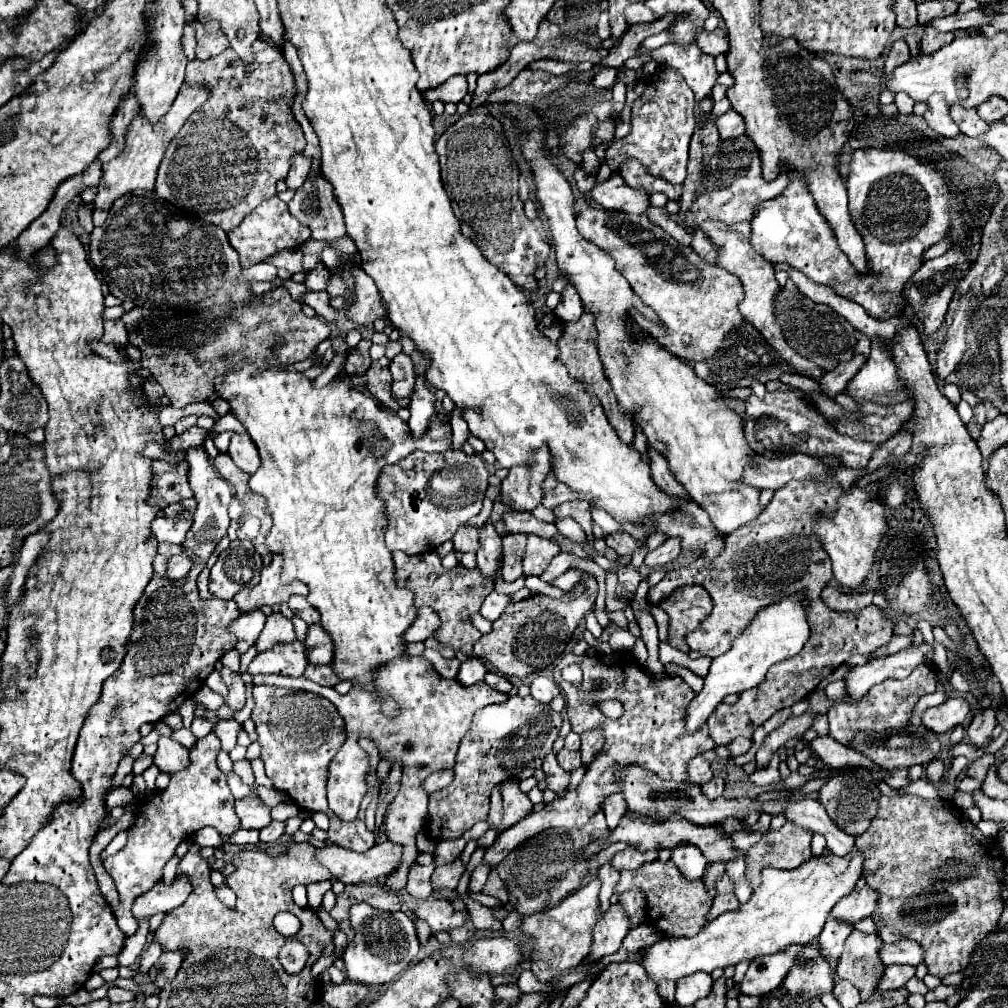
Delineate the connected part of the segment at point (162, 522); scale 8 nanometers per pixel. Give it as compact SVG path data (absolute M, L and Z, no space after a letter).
M187 514L189 520L179 520L179 518L155 518L151 524L151 536L153 540L169 542L169 544L183 544L187 530L191 528L191 516Z

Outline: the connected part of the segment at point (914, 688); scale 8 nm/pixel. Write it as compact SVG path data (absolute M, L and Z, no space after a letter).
M915 668L905 680L885 680L873 686L859 702L839 702L833 704L827 712L829 716L829 736L839 744L849 746L859 732L883 732L905 728L911 720L911 712L923 694L935 690L937 670L933 668Z

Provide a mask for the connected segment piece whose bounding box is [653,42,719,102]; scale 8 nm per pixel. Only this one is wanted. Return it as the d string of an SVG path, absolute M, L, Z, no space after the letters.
M665 44L655 50L653 56L659 64L667 64L675 68L687 82L687 86L695 92L695 100L711 94L711 88L719 76L715 68L713 56L703 54L697 44Z

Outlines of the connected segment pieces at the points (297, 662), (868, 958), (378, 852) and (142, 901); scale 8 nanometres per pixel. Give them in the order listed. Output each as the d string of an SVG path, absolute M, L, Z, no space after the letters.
M303 642L281 644L271 650L259 652L249 664L249 674L285 674L301 676L307 668L307 648Z
M853 930L845 940L845 948L837 964L837 976L841 980L849 980L861 992L861 998L875 992L877 980L885 970L877 956L877 948L881 948L881 944L883 940L877 934L865 934L859 930Z
M391 840L375 844L365 854L357 854L335 844L317 850L317 860L343 884L385 882L399 868L401 856L403 846Z
M175 878L171 884L157 882L149 892L141 894L133 902L131 914L135 916L135 920L151 918L155 914L167 914L167 912L179 908L187 900L189 892L191 892L189 880L185 880L185 878Z

